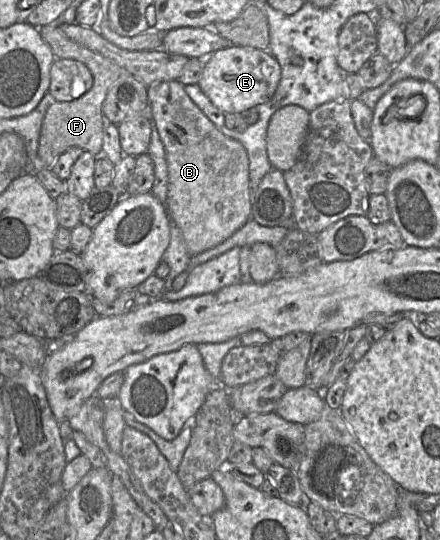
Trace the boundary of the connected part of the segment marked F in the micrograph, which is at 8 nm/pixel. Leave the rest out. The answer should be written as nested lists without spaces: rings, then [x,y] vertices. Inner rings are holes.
[[[59,21],[39,27],[39,32],[56,58],[78,60],[87,66],[93,76],[93,86],[83,96],[69,102],[54,102],[47,109],[37,150],[40,165],[51,168],[57,158],[71,147],[79,147],[94,156],[102,156],[105,120],[102,105],[112,85],[124,74],[124,69],[112,60],[72,41],[60,29]]]

